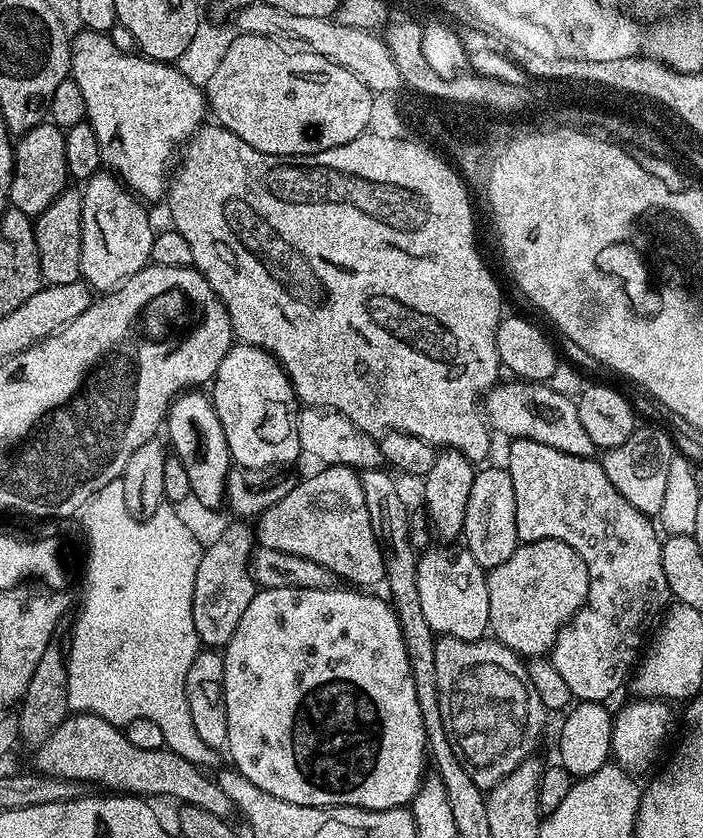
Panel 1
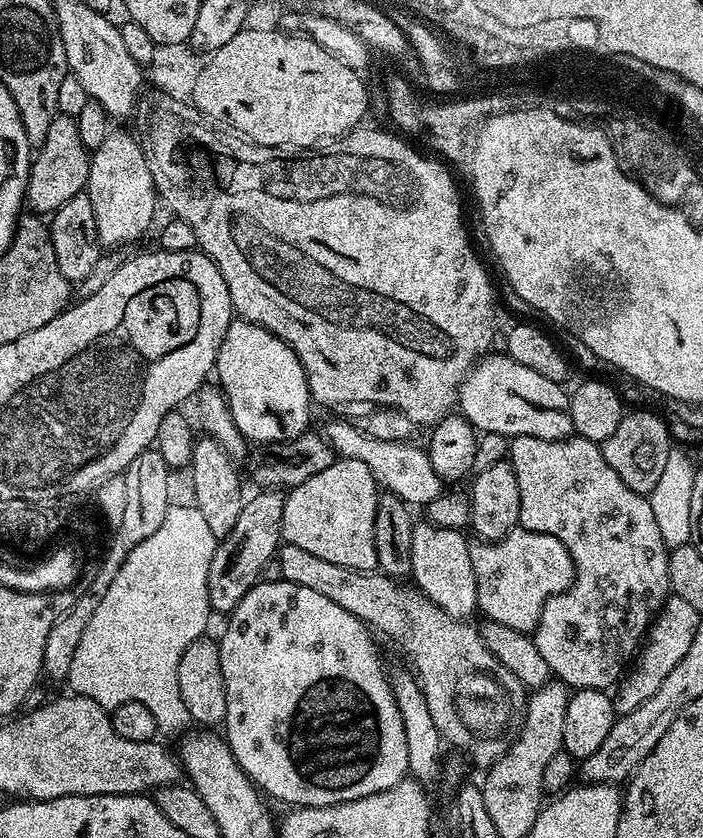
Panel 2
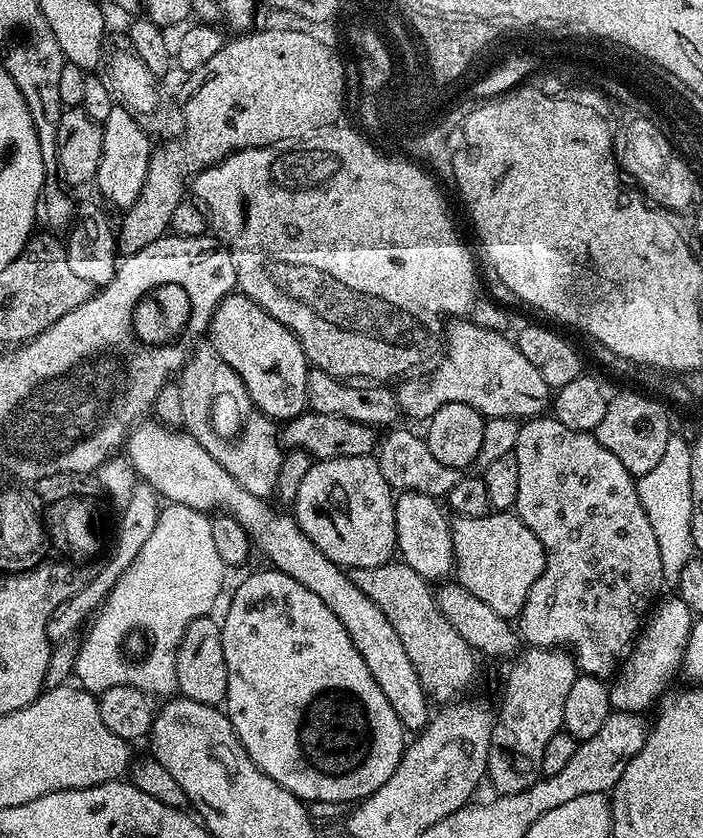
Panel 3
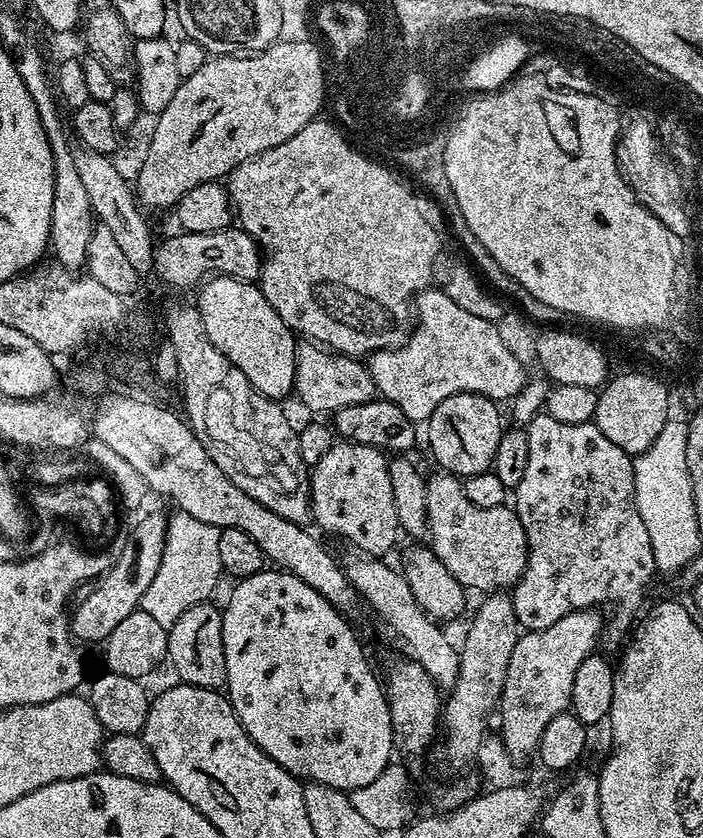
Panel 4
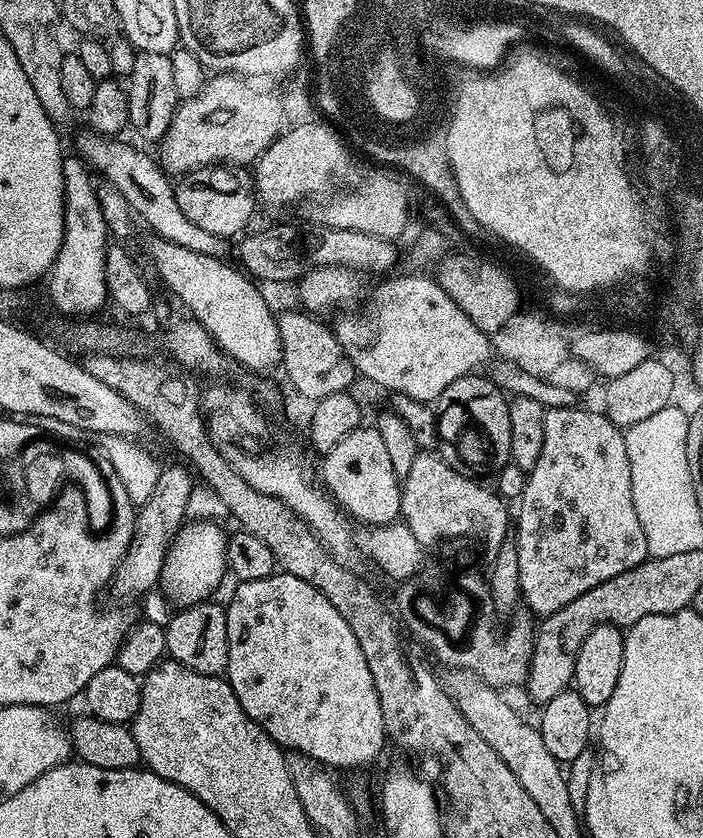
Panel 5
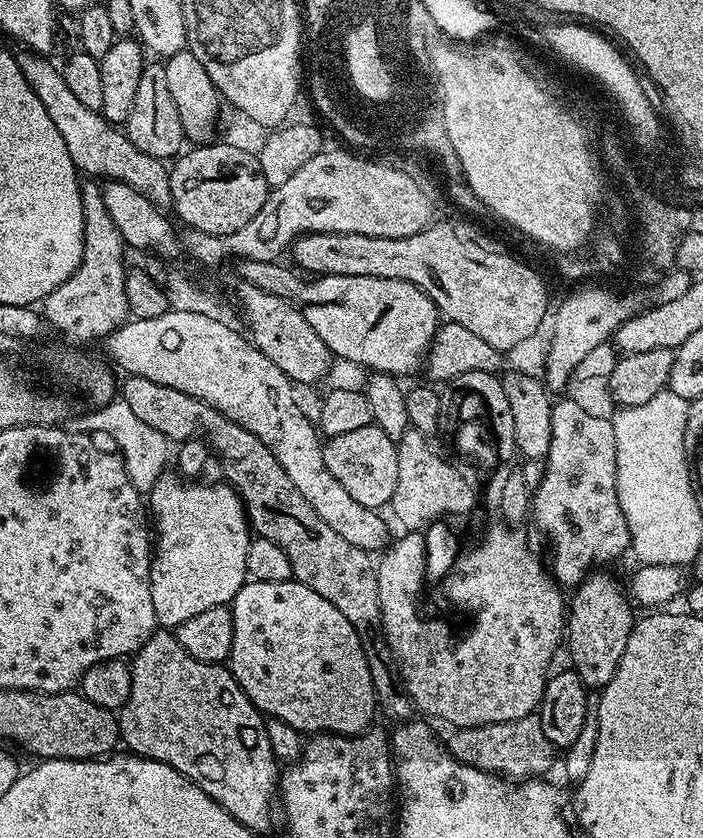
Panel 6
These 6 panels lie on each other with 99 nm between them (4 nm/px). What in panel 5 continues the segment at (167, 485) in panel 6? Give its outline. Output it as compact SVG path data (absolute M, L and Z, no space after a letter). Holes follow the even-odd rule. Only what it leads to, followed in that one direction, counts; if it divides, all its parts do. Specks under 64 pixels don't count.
M208 520L185 523L168 546L158 583L159 591L169 605L182 609L209 599L226 577L227 549L228 536L218 525Z

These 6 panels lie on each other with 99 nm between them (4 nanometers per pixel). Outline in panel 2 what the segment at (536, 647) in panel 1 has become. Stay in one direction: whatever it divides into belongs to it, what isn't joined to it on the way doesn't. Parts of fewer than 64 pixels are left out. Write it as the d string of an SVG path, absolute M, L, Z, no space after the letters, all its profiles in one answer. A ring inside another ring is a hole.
M517 526L500 540L472 542L468 549L470 566L474 566L476 575L477 609L488 620L518 632L535 631L545 602L559 592L565 592L576 577L574 562L566 546L550 534Z

